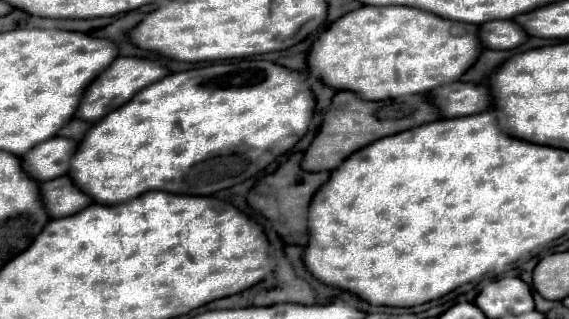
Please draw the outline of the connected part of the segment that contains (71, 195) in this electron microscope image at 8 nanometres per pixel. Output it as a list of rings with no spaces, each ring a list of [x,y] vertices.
[[[60,176],[58,180],[48,180],[46,184],[40,184],[40,194],[52,218],[72,216],[94,202],[70,180],[70,176]]]

